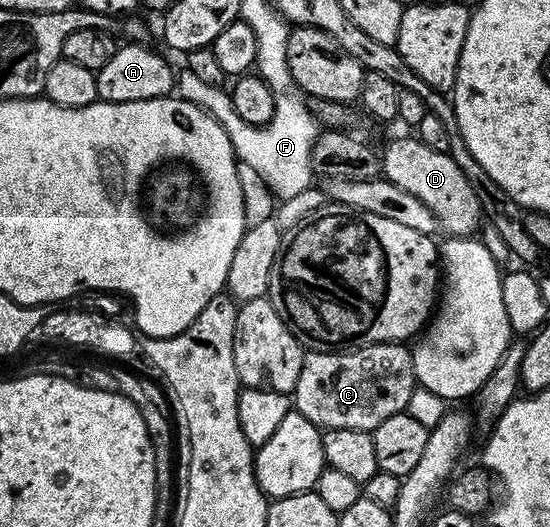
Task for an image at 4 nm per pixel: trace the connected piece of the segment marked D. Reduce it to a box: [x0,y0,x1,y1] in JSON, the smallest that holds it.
[381,137,483,237]

